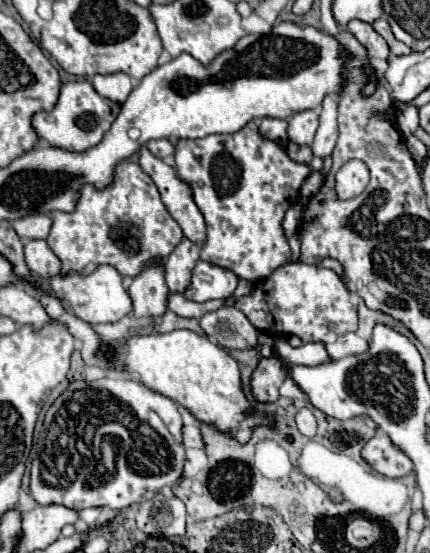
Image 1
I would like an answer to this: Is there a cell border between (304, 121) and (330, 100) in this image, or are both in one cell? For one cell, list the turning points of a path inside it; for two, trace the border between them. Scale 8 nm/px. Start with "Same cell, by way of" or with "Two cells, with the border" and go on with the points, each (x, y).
Two cells, with the border (310, 146), (313, 143), (315, 132), (317, 131), (319, 125), (318, 110)

